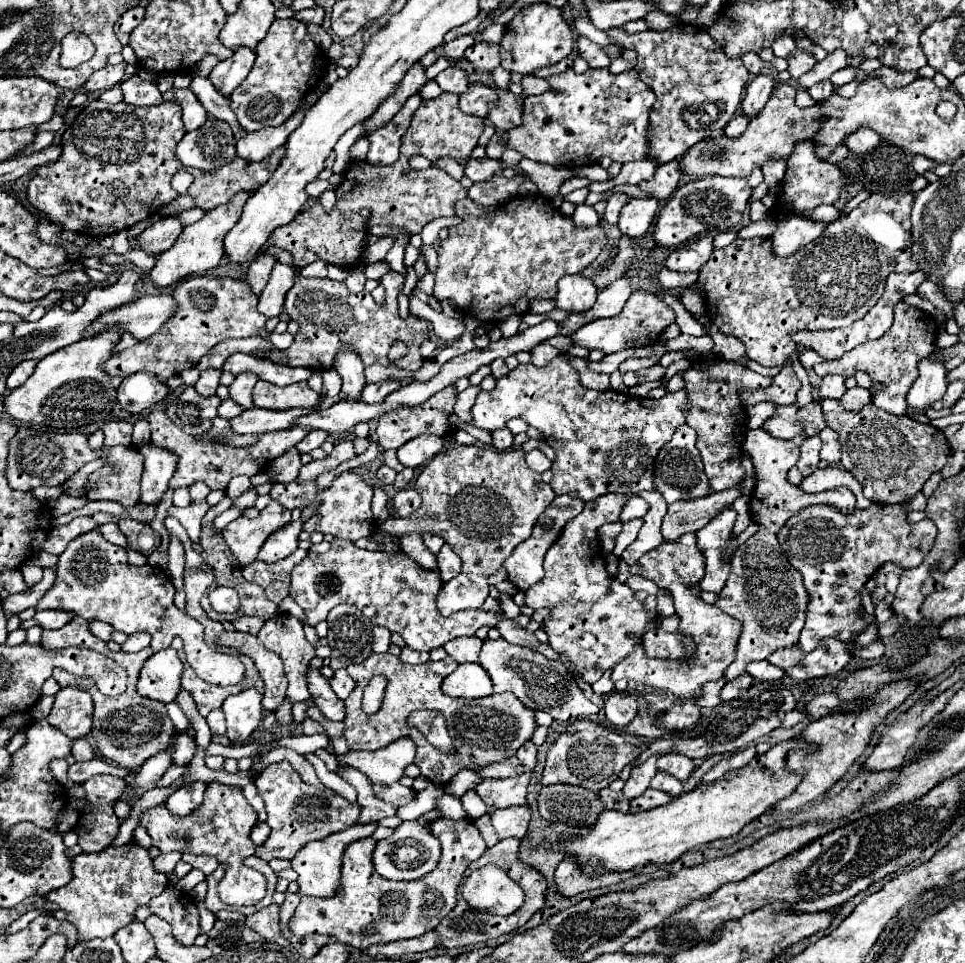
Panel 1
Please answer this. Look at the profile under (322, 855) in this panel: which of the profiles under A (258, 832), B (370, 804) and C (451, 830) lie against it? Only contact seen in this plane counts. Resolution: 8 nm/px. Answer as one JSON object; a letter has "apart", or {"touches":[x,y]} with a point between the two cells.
{"A":"apart","B":{"touches":[366,823]},"C":{"touches":[340,872]}}

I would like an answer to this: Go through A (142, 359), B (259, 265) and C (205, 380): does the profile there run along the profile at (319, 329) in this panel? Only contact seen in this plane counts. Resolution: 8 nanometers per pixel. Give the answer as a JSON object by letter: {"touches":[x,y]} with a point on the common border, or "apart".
{"A":{"touches":[231,338]},"B":"apart","C":{"touches":[211,368]}}

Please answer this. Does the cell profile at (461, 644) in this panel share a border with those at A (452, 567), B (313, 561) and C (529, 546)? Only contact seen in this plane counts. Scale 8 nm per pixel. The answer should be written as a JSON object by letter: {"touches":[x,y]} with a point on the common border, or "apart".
{"A":"apart","B":{"touches":[458,636]},"C":"apart"}

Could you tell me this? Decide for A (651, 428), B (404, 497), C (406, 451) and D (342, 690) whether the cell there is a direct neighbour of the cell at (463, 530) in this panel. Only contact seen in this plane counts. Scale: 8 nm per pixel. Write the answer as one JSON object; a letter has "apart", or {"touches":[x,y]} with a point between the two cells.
{"A":{"touches":[552,489]},"B":{"touches":[417,508]},"C":{"touches":[433,456]},"D":"apart"}

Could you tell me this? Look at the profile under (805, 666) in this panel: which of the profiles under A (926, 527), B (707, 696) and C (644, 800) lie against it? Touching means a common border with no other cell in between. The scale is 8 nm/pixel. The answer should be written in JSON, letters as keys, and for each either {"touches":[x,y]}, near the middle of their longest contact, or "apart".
{"A":{"touches":[825,638]},"B":"apart","C":"apart"}

